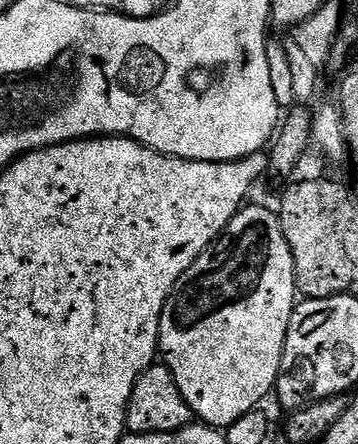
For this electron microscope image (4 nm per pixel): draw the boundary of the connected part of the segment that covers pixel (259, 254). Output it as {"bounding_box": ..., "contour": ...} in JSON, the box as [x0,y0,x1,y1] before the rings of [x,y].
{"bounding_box":[157,205,299,428],"contour":[[[246,205],[238,210],[236,216],[229,221],[229,226],[222,232],[220,238],[216,242],[212,242],[197,257],[195,264],[191,264],[188,272],[177,282],[172,296],[167,300],[167,304],[161,313],[161,327],[159,328],[159,340],[157,341],[160,361],[172,372],[173,379],[183,396],[183,400],[187,400],[187,404],[192,408],[194,415],[204,425],[214,428],[228,428],[231,424],[235,424],[235,420],[239,420],[239,416],[247,416],[247,412],[258,409],[262,405],[261,401],[268,394],[270,397],[274,393],[279,368],[283,360],[283,348],[287,340],[287,328],[291,324],[293,308],[299,301],[297,281],[295,280],[295,264],[291,256],[291,248],[283,236],[280,217],[274,211],[272,214],[265,206],[248,206]]]}

